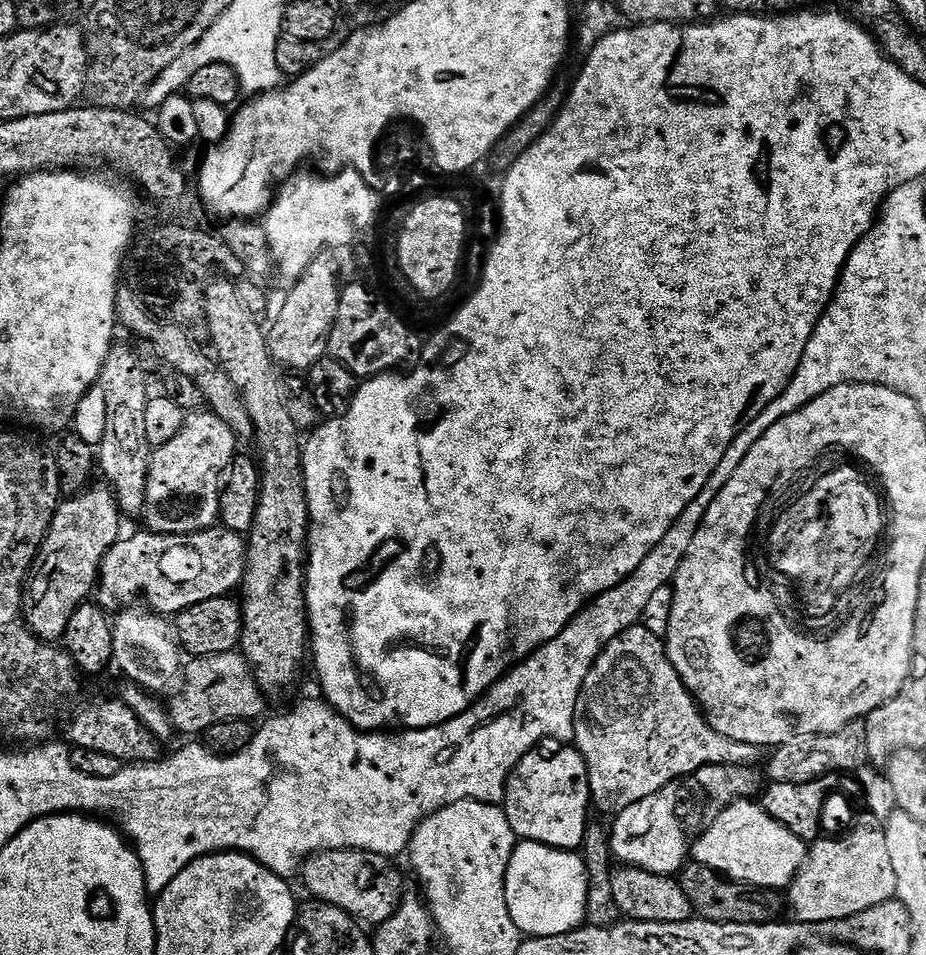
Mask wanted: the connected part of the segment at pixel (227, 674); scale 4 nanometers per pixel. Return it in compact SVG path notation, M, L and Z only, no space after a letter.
M239 651L198 656L191 663L186 668L186 683L169 699L173 700L166 704L168 719L172 721L177 733L185 732L188 738L196 738L199 737L196 736L199 732L200 735L207 733L208 728L218 722L256 722L265 715L263 712L266 697L256 684L256 675L252 673L248 659Z

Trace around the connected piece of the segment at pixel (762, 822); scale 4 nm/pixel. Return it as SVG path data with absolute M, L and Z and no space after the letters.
M755 799L736 800L729 808L721 810L711 821L712 824L700 836L700 841L694 844L694 860L697 864L704 864L713 868L721 876L745 886L753 884L756 888L781 888L787 889L792 880L804 865L804 859L808 857L809 845L798 834L786 830L782 822L770 818L770 814L764 809L763 803Z

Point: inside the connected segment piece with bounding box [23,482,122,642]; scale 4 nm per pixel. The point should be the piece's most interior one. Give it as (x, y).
(86, 526)

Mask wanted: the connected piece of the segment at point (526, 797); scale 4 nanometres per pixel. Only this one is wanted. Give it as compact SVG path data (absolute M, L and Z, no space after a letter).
M549 740L531 748L513 768L502 807L521 841L533 840L551 848L576 850L584 843L591 804L592 791L584 755L571 743Z

